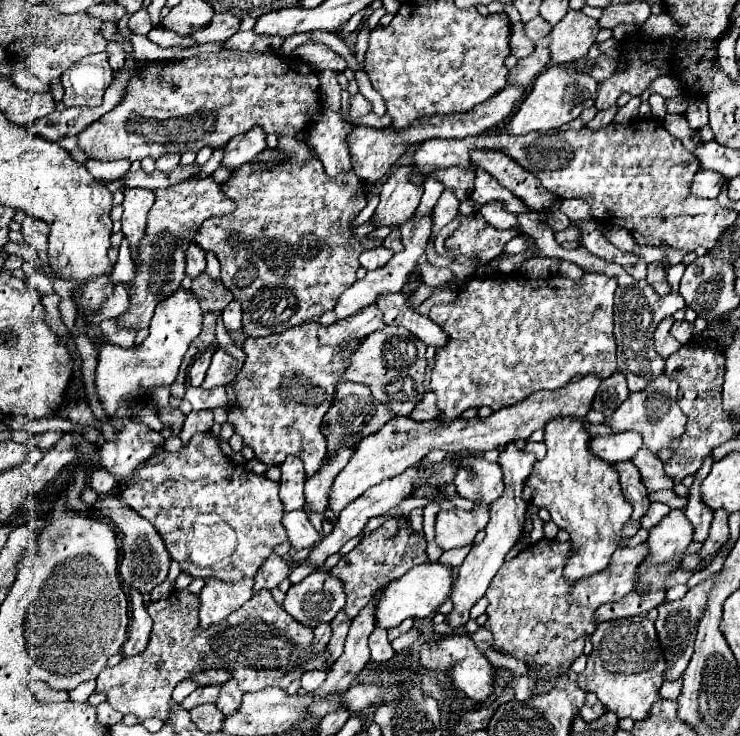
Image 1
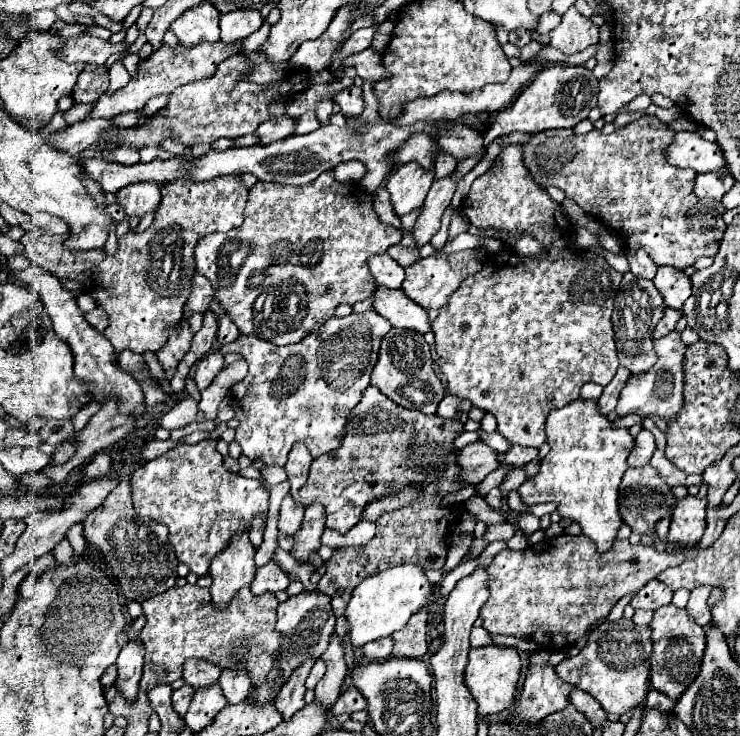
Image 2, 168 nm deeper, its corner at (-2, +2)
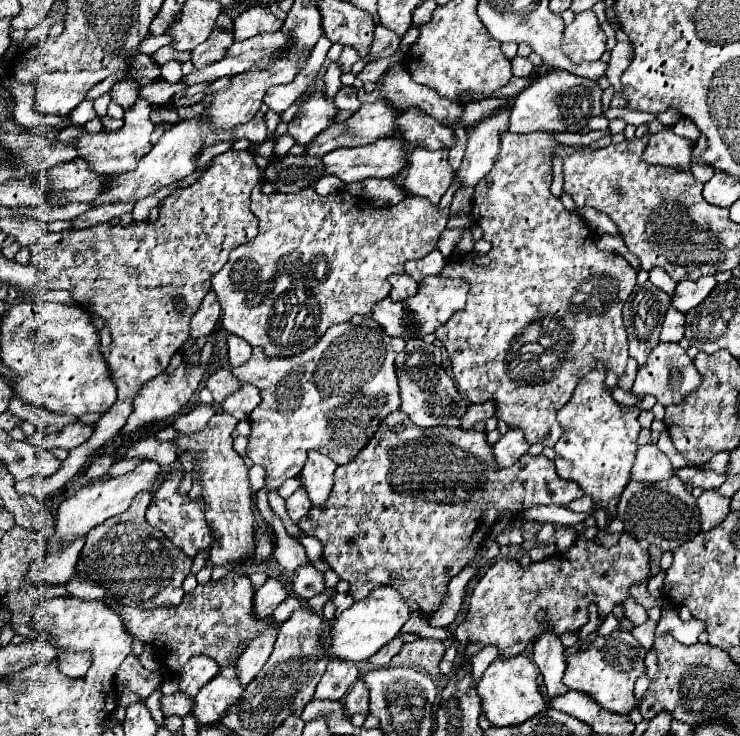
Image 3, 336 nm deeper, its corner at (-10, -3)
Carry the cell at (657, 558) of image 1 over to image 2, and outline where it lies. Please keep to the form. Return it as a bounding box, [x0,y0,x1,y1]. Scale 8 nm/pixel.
[667,495,707,545]

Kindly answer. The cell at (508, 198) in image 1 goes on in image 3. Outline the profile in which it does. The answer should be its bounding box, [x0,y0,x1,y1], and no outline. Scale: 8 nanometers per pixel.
[435,132,635,446]

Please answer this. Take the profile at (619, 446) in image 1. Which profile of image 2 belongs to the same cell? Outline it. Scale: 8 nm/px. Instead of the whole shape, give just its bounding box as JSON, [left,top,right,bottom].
[629,431,655,467]

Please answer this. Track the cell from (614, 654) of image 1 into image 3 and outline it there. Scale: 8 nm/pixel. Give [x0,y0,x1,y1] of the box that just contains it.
[563,630,647,714]

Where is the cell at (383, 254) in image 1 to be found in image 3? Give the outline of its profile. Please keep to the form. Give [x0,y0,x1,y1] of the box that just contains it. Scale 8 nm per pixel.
[389,272,419,302]

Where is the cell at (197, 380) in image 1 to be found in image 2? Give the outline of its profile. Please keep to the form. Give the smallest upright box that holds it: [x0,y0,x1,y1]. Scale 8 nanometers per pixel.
[195,351,223,391]

